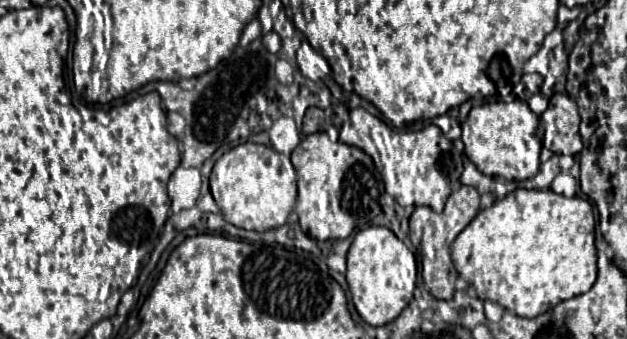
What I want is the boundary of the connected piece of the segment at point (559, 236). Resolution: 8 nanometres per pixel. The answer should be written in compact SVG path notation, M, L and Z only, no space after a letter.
M515 190L491 208L483 208L471 224L455 238L451 246L453 264L463 280L467 280L481 300L493 300L509 312L535 318L545 314L563 300L585 294L597 278L597 246L595 246L595 214L585 198L565 198L553 190Z

